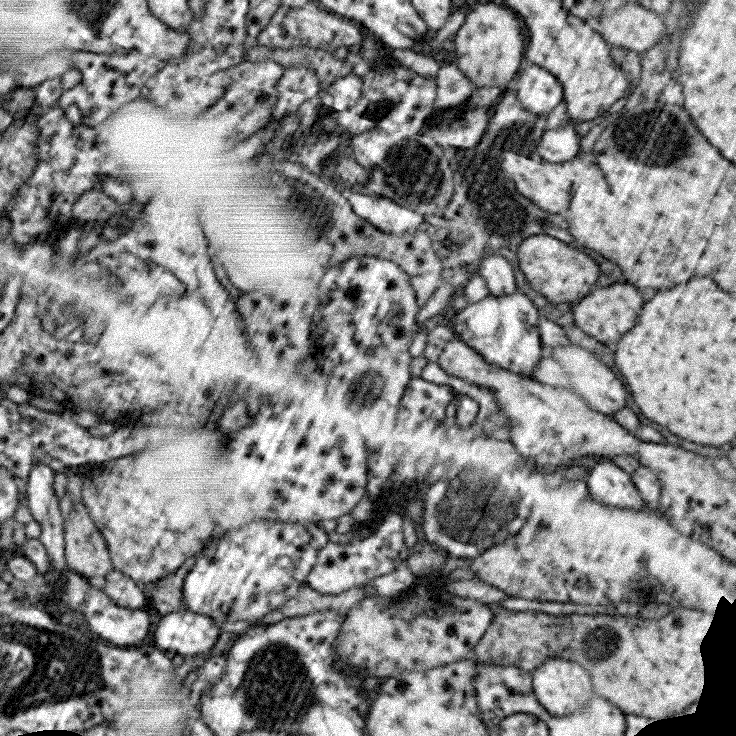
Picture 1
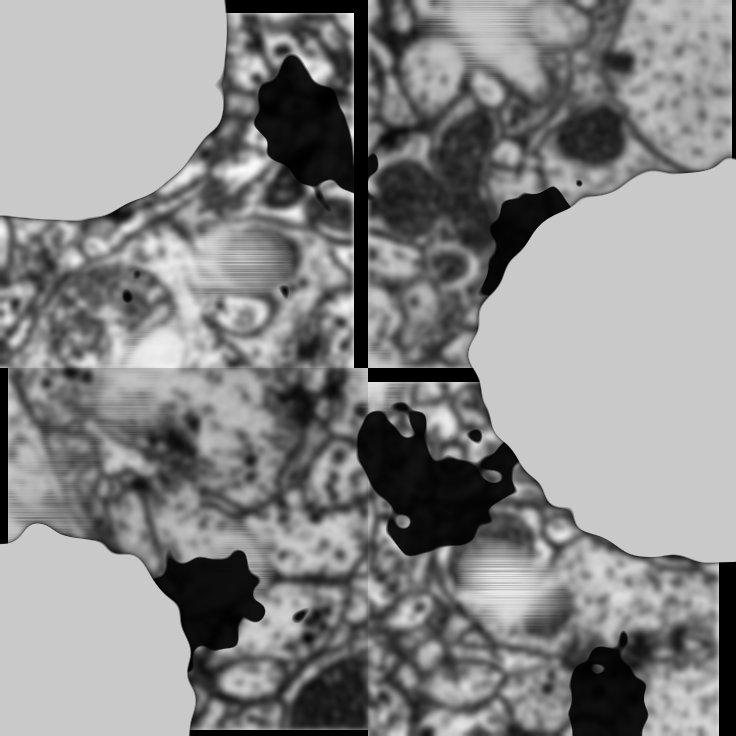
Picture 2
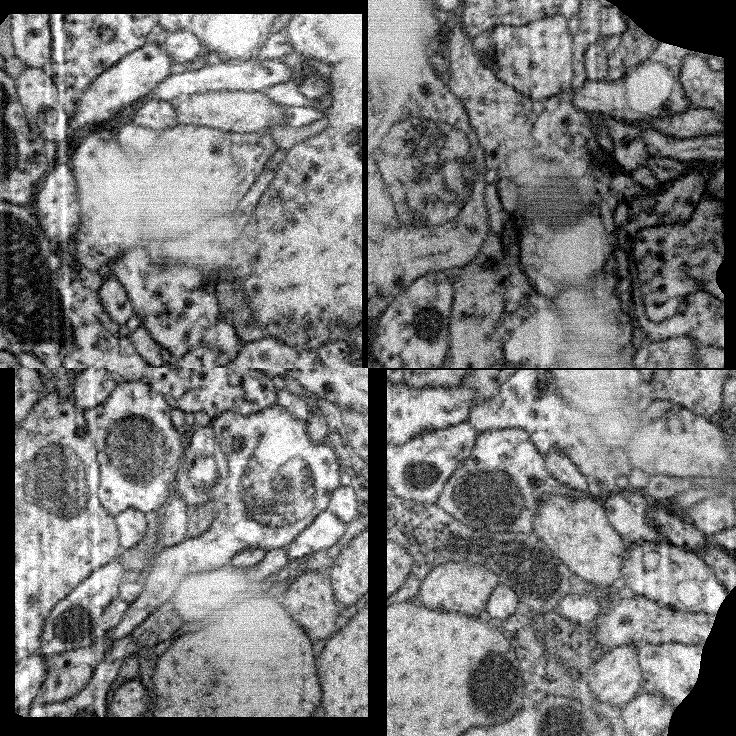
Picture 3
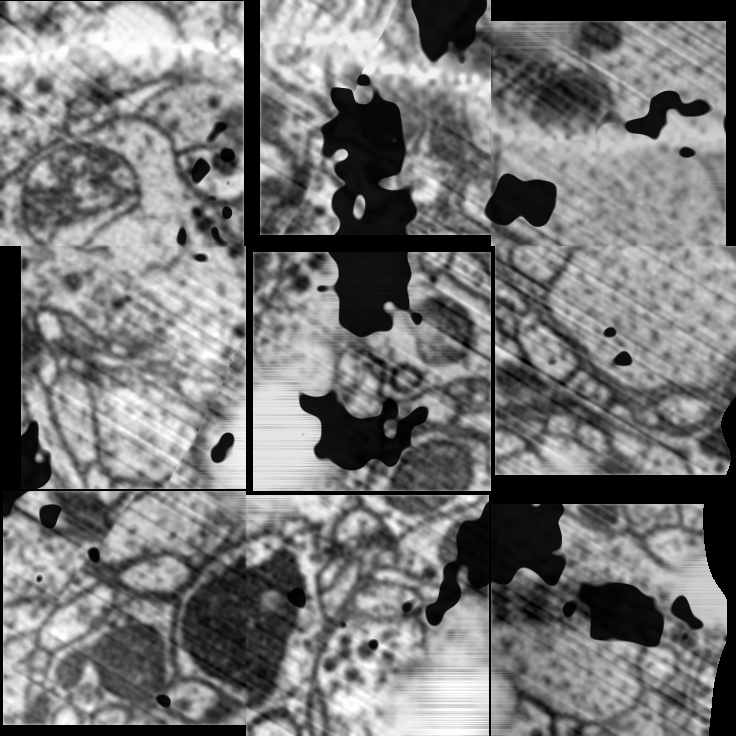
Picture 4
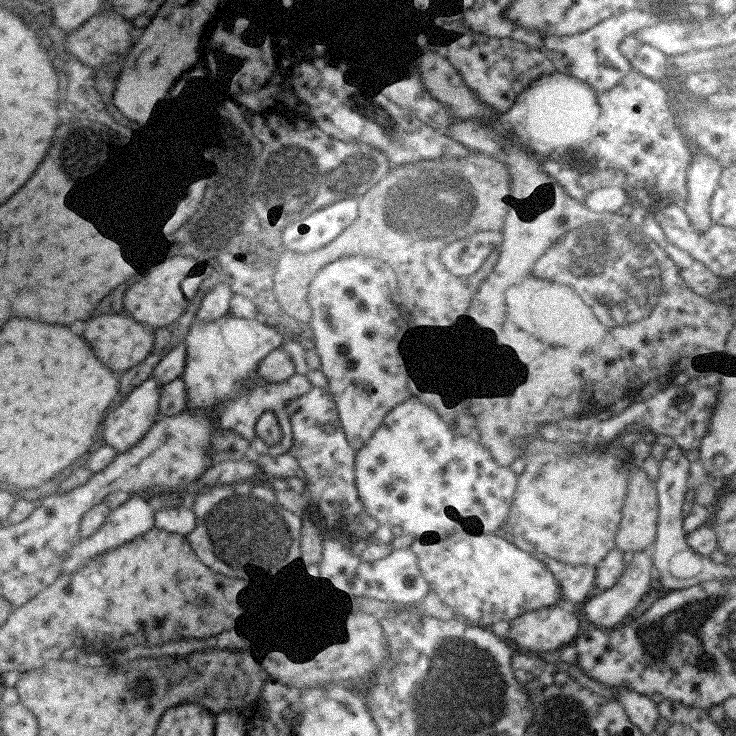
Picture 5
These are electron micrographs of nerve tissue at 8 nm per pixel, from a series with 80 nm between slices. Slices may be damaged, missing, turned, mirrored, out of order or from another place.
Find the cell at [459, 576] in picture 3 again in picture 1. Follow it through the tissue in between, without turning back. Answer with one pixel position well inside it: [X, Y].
[539, 173]

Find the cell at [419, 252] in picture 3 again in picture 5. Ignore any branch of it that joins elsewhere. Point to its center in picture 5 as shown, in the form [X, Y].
[582, 311]

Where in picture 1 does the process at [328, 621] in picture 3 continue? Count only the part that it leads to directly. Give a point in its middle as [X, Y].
[606, 314]

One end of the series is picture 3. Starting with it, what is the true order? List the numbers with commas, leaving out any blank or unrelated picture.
3, 4, 2, 5, 1

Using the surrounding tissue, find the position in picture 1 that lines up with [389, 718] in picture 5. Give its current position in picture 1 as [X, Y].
[359, 705]

